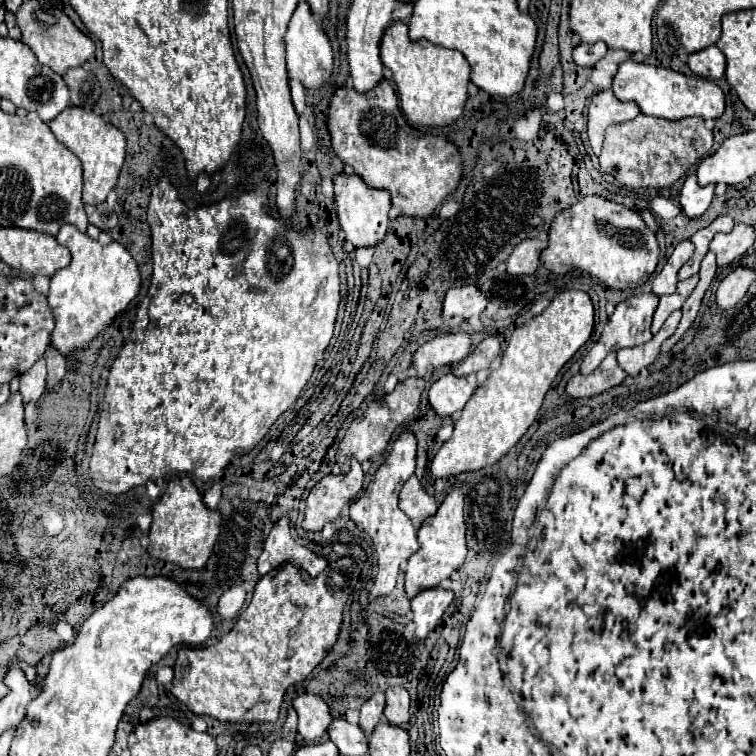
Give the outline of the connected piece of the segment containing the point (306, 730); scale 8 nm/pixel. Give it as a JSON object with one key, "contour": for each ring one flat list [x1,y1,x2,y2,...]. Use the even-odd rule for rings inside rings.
{"contour":[[302,695,292,701,298,713,298,733,304,741,318,741,332,721,328,705,318,695]]}

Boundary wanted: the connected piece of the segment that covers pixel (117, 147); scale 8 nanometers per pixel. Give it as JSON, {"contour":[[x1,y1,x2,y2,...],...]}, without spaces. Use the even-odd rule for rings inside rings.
{"contour":[[72,105,66,107,60,115,56,115,50,121,50,129,58,137,58,141,62,141,82,161,82,167,84,167,84,195,82,195,84,203,92,203,92,205,102,203,106,199,106,195,110,193,110,189,116,185,118,173,124,165,124,157,126,157,124,133,118,127,114,127,112,123,106,123,94,111,86,111,86,109,72,107]]}

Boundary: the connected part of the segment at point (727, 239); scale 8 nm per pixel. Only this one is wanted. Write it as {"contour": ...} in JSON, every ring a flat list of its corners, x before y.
{"contour":[[734,225,734,229,730,233,718,233,712,243,710,249,716,253,718,257,718,265,730,265,734,261,738,261,744,253,748,253,754,245,754,229,750,225]]}

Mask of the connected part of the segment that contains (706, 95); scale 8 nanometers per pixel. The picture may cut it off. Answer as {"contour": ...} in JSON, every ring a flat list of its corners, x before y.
{"contour":[[632,59,618,67,612,91,620,101,638,103,644,115,664,117,664,119,682,119,690,115,698,115,702,119,718,119,726,109,724,91,716,83,702,77,688,77,672,69,638,63]]}

